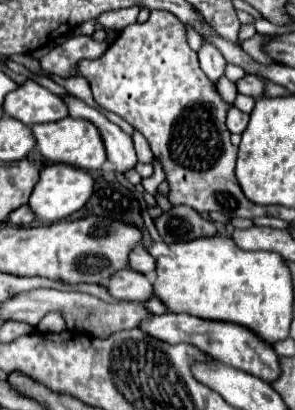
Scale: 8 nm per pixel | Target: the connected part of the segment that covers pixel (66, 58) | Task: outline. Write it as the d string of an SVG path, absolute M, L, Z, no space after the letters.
M73 35L64 44L50 48L40 58L40 66L46 72L58 74L62 78L70 78L74 76L74 68L78 60L99 58L106 52L108 46L105 41L96 41L92 36Z

